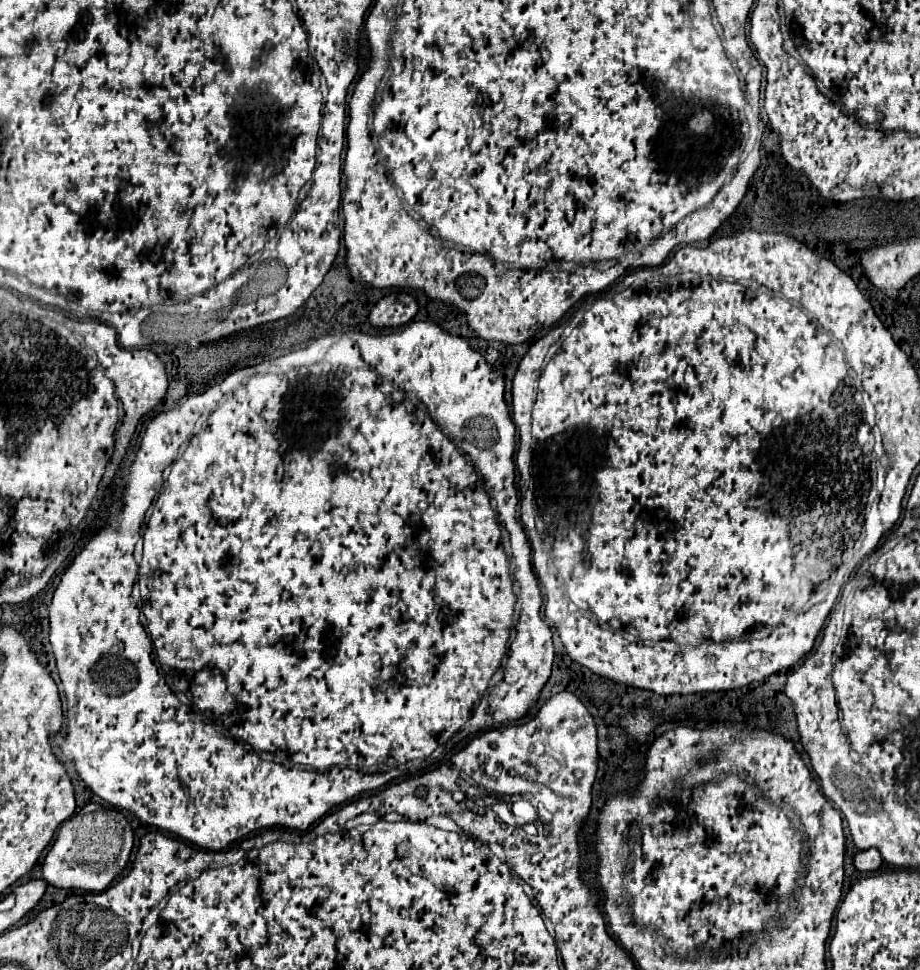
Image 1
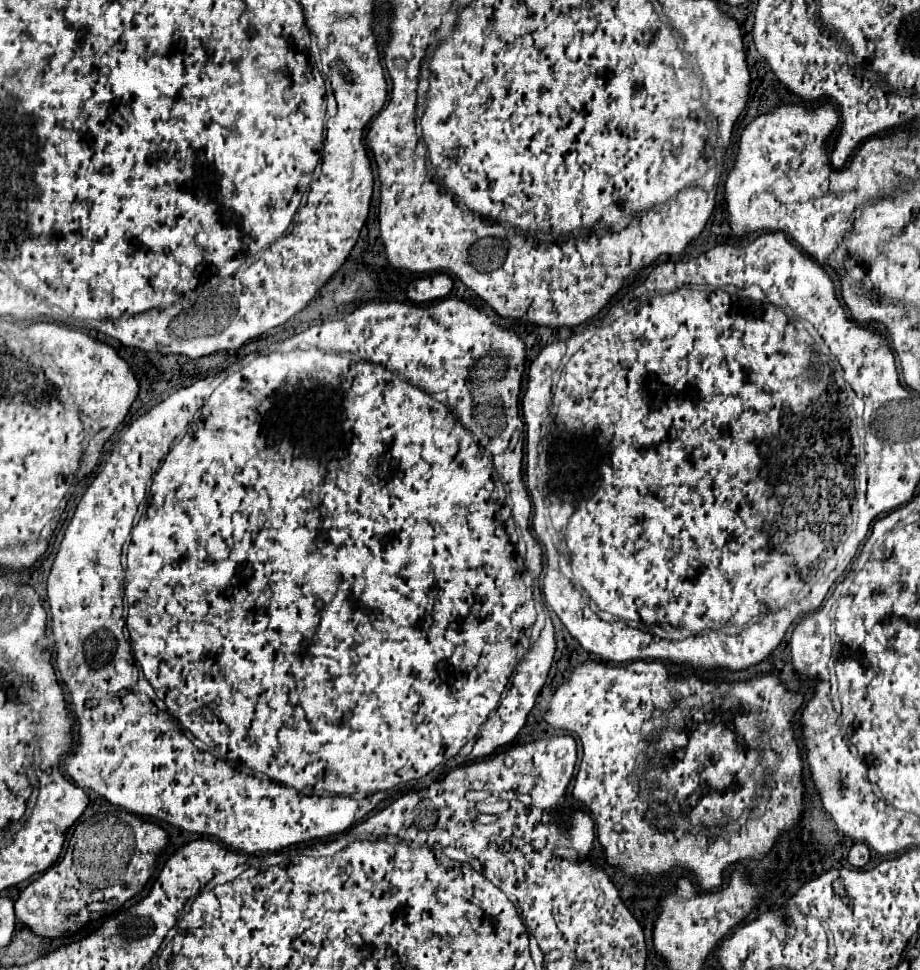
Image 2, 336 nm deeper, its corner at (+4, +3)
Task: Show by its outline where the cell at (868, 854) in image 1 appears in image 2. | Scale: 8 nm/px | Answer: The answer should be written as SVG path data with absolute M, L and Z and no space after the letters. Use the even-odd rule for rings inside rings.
M855 844L849 850L849 864L855 868L863 868L869 862L869 848L867 844Z

